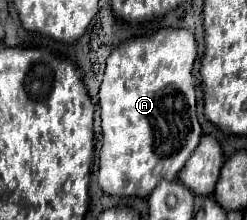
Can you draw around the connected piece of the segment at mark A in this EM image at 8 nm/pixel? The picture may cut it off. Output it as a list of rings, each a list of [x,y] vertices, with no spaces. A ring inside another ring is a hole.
[[[158,29],[146,37],[132,37],[112,49],[100,93],[100,127],[102,127],[102,149],[100,149],[100,177],[98,183],[108,195],[140,195],[148,197],[162,177],[176,179],[192,151],[196,149],[202,129],[196,117],[196,87],[194,87],[194,61],[198,55],[196,37],[190,29]]]

